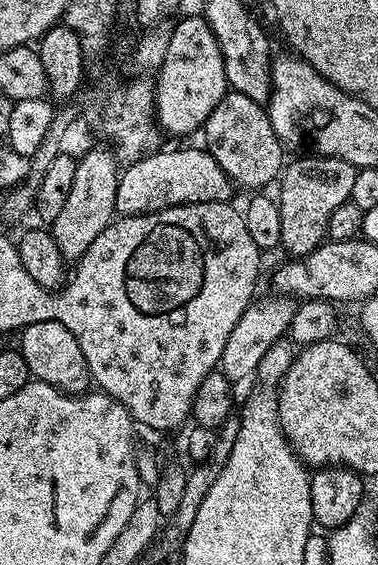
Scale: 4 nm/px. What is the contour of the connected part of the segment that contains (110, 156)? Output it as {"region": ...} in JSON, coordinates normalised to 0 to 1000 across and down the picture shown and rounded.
{"region":[[[272,262],[243,264],[222,280],[214,276],[204,283],[196,331],[185,331],[185,345],[175,350],[153,388],[132,395],[138,419],[151,427],[161,451],[180,465],[209,462],[238,430],[249,430],[249,423],[259,423],[259,416],[270,416],[270,409],[280,409],[280,402],[294,398],[310,382],[307,340],[323,299],[304,269],[294,262]]]}

